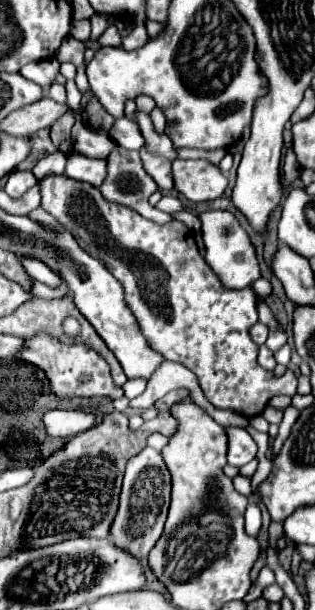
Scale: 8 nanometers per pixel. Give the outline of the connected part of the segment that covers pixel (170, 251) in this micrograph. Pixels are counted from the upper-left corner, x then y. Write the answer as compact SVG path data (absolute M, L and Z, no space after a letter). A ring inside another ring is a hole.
M64 174L51 175L42 179L40 191L42 191L42 207L28 213L28 217L36 223L42 223L42 227L51 231L61 232L66 227L82 249L86 249L90 255L94 255L96 259L108 265L108 271L120 281L126 293L128 307L136 315L148 343L158 353L162 353L168 361L176 361L188 367L198 377L204 397L214 407L230 409L238 415L252 419L264 411L264 407L274 395L296 393L296 375L290 369L286 369L282 377L276 377L274 371L260 367L260 363L256 361L258 345L250 339L250 327L258 323L256 293L250 287L242 291L226 291L222 283L218 283L218 277L214 275L214 271L210 271L204 257L200 255L194 241L194 233L184 223L170 221L166 225L158 225L138 215L134 209L126 205L106 201L96 187L86 185L82 190L82 187L70 183L69 177ZM134 267L146 273L140 273L142 277L137 279Z

